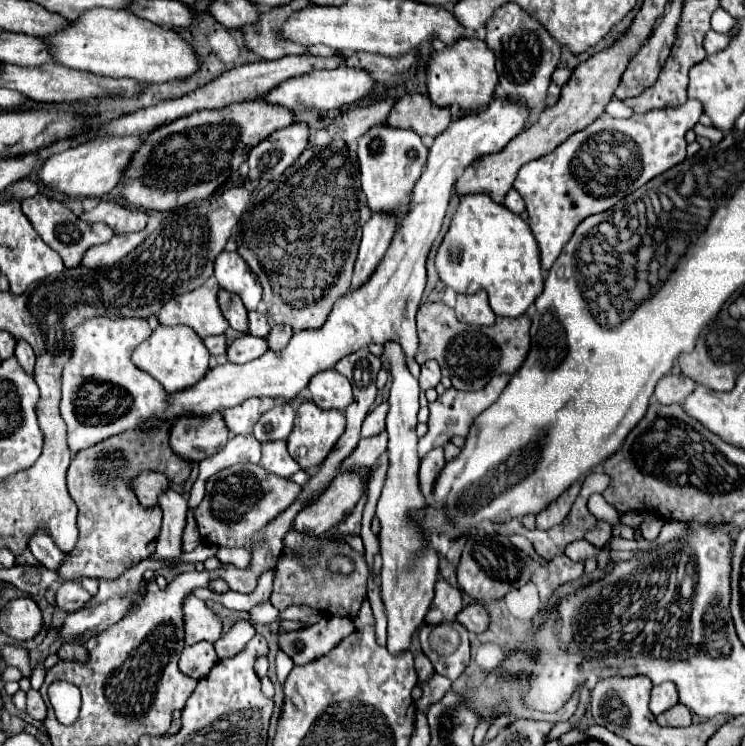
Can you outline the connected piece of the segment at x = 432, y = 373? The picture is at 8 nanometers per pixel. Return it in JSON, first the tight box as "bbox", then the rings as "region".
{"bbox":[419,359,441,391],"region":[[[429,359],[421,365],[421,377],[419,377],[419,385],[421,385],[421,391],[427,391],[431,387],[435,387],[437,383],[441,381],[441,369],[437,365],[435,359]]]}

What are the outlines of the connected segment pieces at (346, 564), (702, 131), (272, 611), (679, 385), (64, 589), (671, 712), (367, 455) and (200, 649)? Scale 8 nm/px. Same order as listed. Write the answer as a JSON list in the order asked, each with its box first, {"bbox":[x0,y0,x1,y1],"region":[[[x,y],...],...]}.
[{"bbox":[329,557,353,573],"region":[[[335,557],[329,565],[331,571],[339,571],[339,573],[349,573],[353,571],[353,563],[347,559],[347,557]]]},{"bbox":[693,123,724,144],"region":[[[697,123],[693,131],[697,136],[707,137],[713,144],[719,143],[724,137],[724,134],[715,127],[704,126],[701,123]]]},{"bbox":[249,601,279,625],"region":[[[261,601],[261,603],[257,603],[257,605],[249,611],[249,615],[251,615],[251,621],[253,621],[253,623],[261,623],[261,625],[279,621],[279,609],[273,607],[271,601]]]},{"bbox":[655,375,695,405],"region":[[[665,375],[657,387],[655,387],[655,397],[661,405],[673,405],[673,403],[683,403],[683,399],[695,389],[695,383],[687,379],[685,375]]]},{"bbox":[55,581,91,613],"region":[[[65,581],[65,583],[59,587],[57,595],[55,595],[57,607],[63,609],[63,611],[67,611],[67,613],[73,613],[73,611],[83,609],[83,605],[85,605],[89,599],[91,599],[91,595],[89,595],[81,585],[77,585],[77,583],[73,583],[73,581]]]},{"bbox":[657,703,691,727],"region":[[[677,703],[675,707],[657,715],[657,723],[659,725],[669,725],[669,727],[689,727],[691,725],[691,713],[685,705]]]},{"bbox":[339,431,387,473],"region":[[[385,431],[375,435],[375,437],[369,437],[369,439],[361,439],[357,449],[341,463],[339,471],[345,473],[347,469],[351,469],[353,465],[363,465],[363,467],[371,467],[377,457],[387,449],[387,435]]]},{"bbox":[179,641,219,679],"region":[[[199,641],[199,643],[183,649],[181,659],[179,659],[179,669],[193,679],[203,679],[211,671],[213,663],[217,663],[217,661],[219,659],[213,649],[213,643]]]}]

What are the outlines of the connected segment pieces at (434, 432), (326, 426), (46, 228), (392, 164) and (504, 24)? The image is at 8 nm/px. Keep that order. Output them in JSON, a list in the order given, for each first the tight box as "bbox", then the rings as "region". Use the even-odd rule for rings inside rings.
[{"bbox":[417,375,509,457],"region":[[[499,375],[499,377],[493,377],[479,391],[457,391],[455,387],[451,387],[437,401],[429,403],[429,411],[431,411],[431,415],[429,415],[429,431],[419,439],[419,445],[417,445],[419,457],[425,457],[431,449],[445,445],[453,435],[465,437],[467,431],[469,431],[469,427],[471,427],[471,423],[473,423],[473,419],[481,411],[485,411],[493,401],[497,401],[497,397],[501,395],[501,391],[503,391],[503,387],[507,383],[509,383],[509,375]]]},{"bbox":[287,401,345,471],"region":[[[303,401],[297,409],[297,415],[295,415],[295,427],[293,427],[293,431],[287,439],[289,455],[305,471],[313,469],[313,467],[319,467],[325,461],[325,457],[331,453],[337,439],[343,435],[343,431],[345,431],[345,415],[339,409],[323,411],[313,401]]]},{"bbox":[21,195,115,267],"region":[[[33,195],[33,197],[27,197],[27,199],[21,199],[21,209],[29,217],[29,221],[33,223],[37,233],[45,239],[45,243],[61,255],[61,259],[67,267],[75,267],[75,263],[81,259],[81,255],[89,247],[107,243],[115,235],[109,227],[105,227],[105,223],[93,223],[93,225],[85,223],[77,215],[73,215],[63,203],[59,203],[55,199],[49,199],[45,195]]]},{"bbox":[359,125,427,227],"region":[[[375,125],[359,139],[359,169],[361,189],[367,195],[367,207],[371,213],[383,213],[395,219],[399,227],[409,213],[413,187],[421,177],[427,159],[427,147],[421,137],[411,129],[393,129],[389,125]]]},{"bbox":[485,3,561,113],"region":[[[507,3],[495,13],[495,17],[487,23],[485,43],[495,53],[499,85],[503,91],[507,91],[507,97],[511,101],[519,99],[519,103],[525,105],[531,113],[543,111],[551,75],[561,59],[561,43],[555,41],[551,33],[517,3]]]}]

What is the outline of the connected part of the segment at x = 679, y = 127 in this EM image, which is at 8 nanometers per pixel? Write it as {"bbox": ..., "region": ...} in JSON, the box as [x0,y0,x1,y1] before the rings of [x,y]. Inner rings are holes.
{"bbox":[513,99,703,275],"region":[[[689,99],[679,107],[633,113],[629,119],[613,119],[603,113],[589,127],[573,133],[549,155],[533,159],[519,169],[513,187],[525,199],[529,227],[539,243],[545,275],[585,217],[607,211],[625,193],[633,193],[685,159],[685,133],[699,121],[701,113],[703,107],[695,99]],[[603,131],[611,133],[619,147],[601,143],[599,133]]]}

